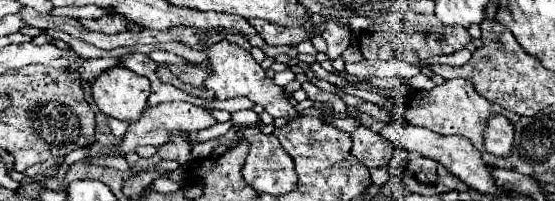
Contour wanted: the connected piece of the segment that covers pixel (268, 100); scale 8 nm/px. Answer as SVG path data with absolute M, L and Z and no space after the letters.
M222 39L220 43L204 49L206 53L206 63L210 63L208 67L208 77L204 81L206 89L212 89L216 99L230 99L230 97L248 97L250 101L258 103L264 107L266 113L270 113L272 117L286 117L292 119L296 117L296 109L290 105L288 99L284 99L284 87L276 85L274 79L266 77L264 69L254 61L254 57L250 55L250 51L242 49L236 43L230 43L226 39Z

